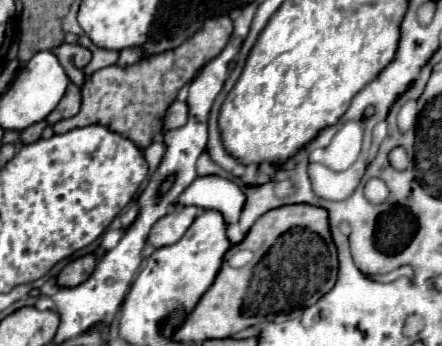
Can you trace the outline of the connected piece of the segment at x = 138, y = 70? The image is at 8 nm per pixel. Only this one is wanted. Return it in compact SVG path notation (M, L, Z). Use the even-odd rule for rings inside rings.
M212 17L206 19L202 29L190 37L182 47L174 51L166 51L162 55L152 55L150 59L142 59L130 67L104 67L86 77L84 85L80 87L82 93L82 107L80 113L62 119L54 125L56 133L66 133L76 127L86 127L92 123L104 125L110 131L116 131L130 139L136 147L146 149L156 137L164 133L164 117L168 107L176 101L178 91L192 81L198 71L220 51L226 47L232 35L232 19L230 17Z

